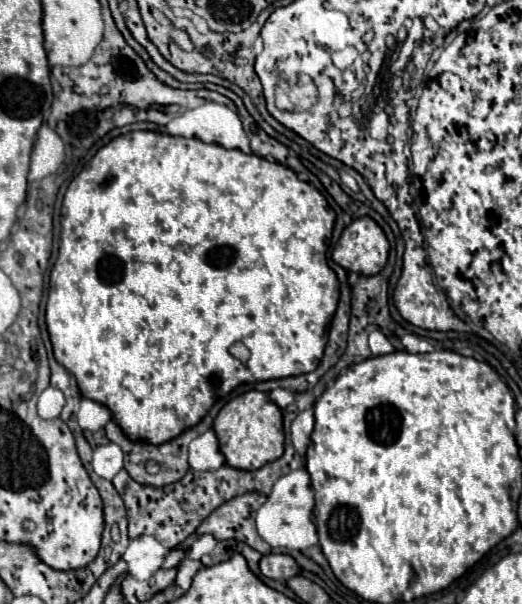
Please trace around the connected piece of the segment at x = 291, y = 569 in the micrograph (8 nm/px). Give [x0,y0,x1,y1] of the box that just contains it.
[259,553,301,583]

